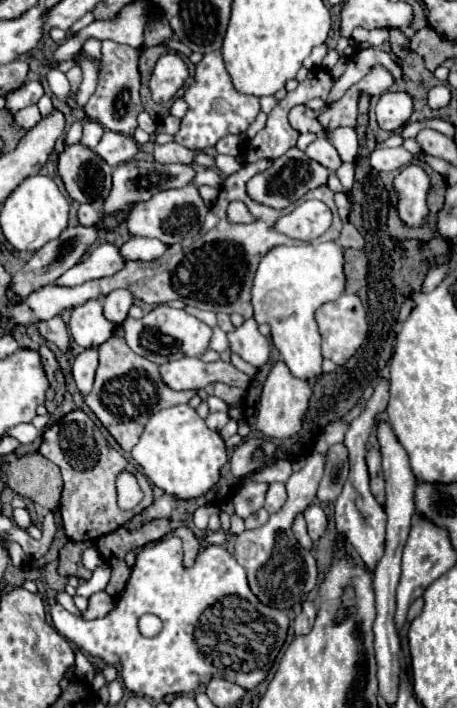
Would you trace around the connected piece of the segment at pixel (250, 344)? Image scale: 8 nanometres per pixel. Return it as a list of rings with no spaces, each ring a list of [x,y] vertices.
[[[254,318],[246,320],[242,326],[228,332],[230,350],[236,352],[242,360],[250,362],[252,366],[264,366],[270,356],[268,340],[258,332],[258,324]]]

